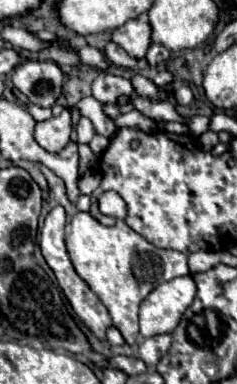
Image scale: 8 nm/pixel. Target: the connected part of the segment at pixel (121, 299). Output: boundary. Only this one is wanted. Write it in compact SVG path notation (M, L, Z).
M77 212L71 222L71 236L65 242L77 274L107 306L113 326L119 328L127 344L137 342L137 312L143 298L159 284L191 274L187 268L187 256L183 252L161 250L153 246L135 230L131 230L123 220L117 220L117 224L109 228L101 226L91 214Z

